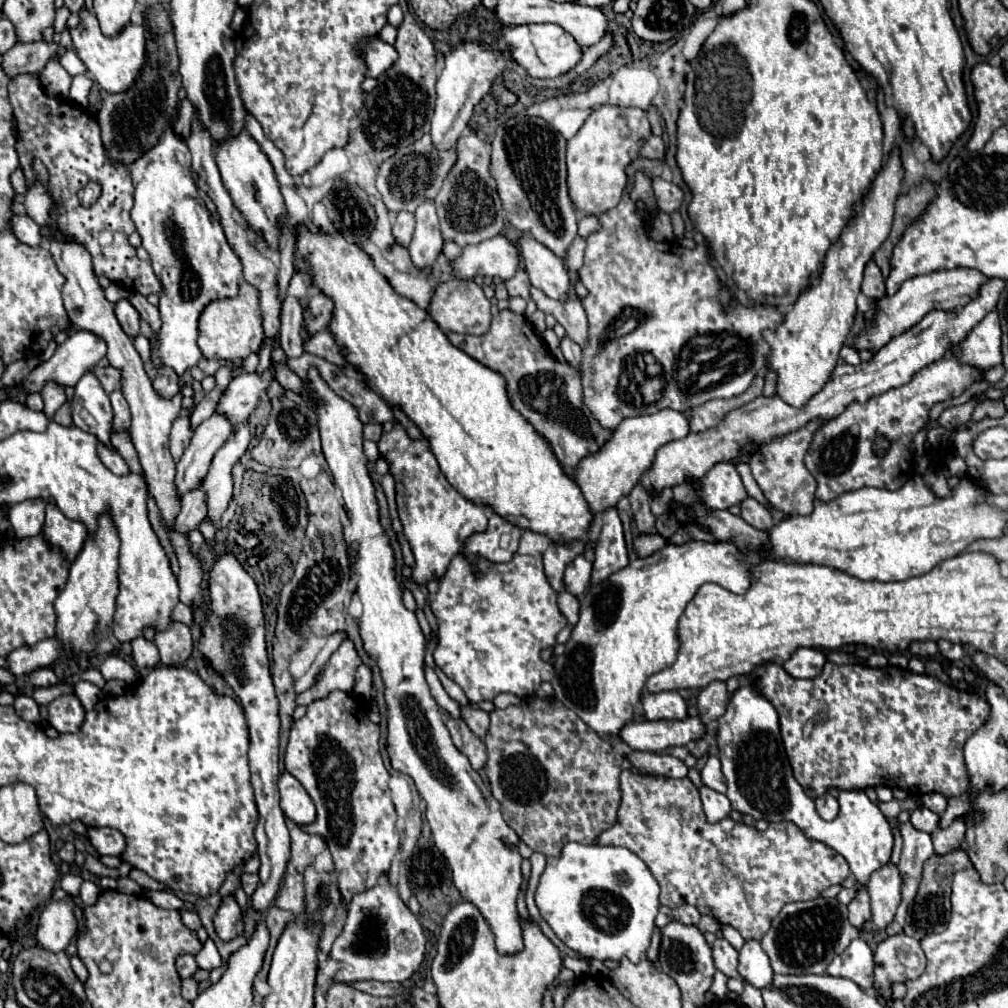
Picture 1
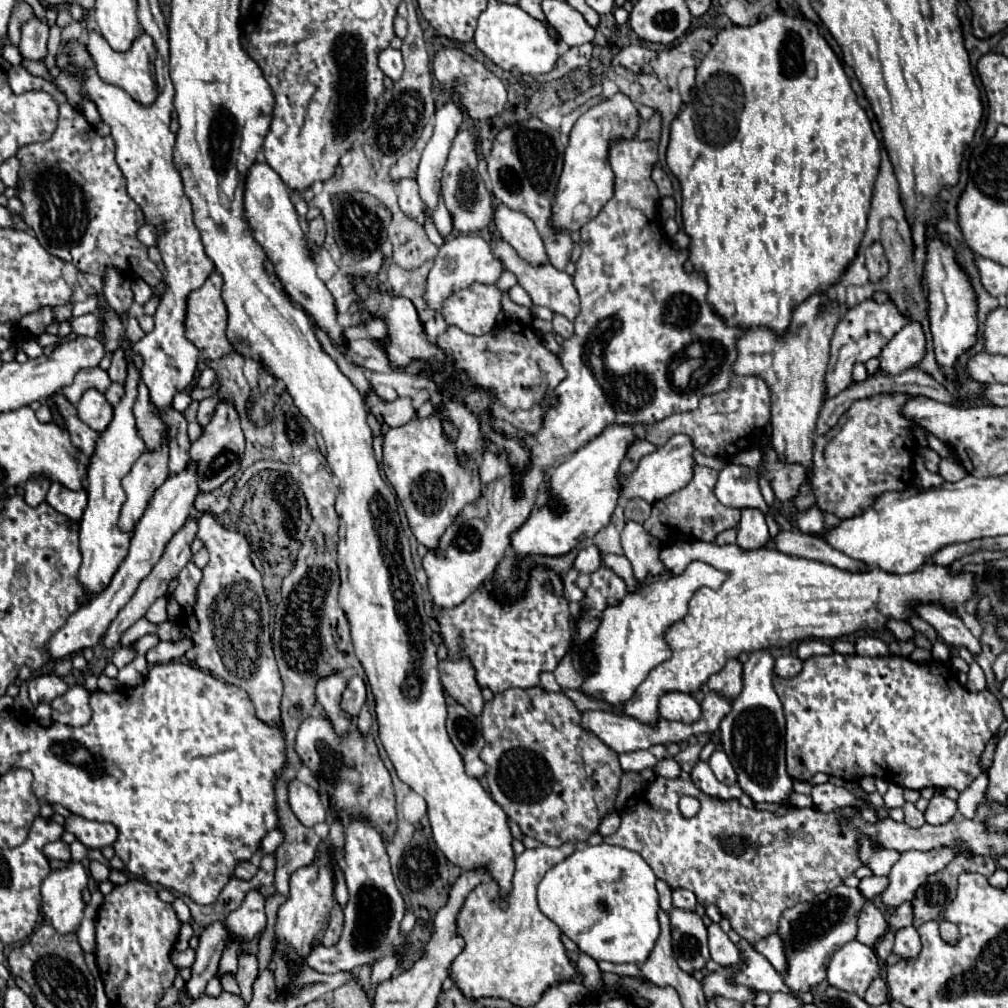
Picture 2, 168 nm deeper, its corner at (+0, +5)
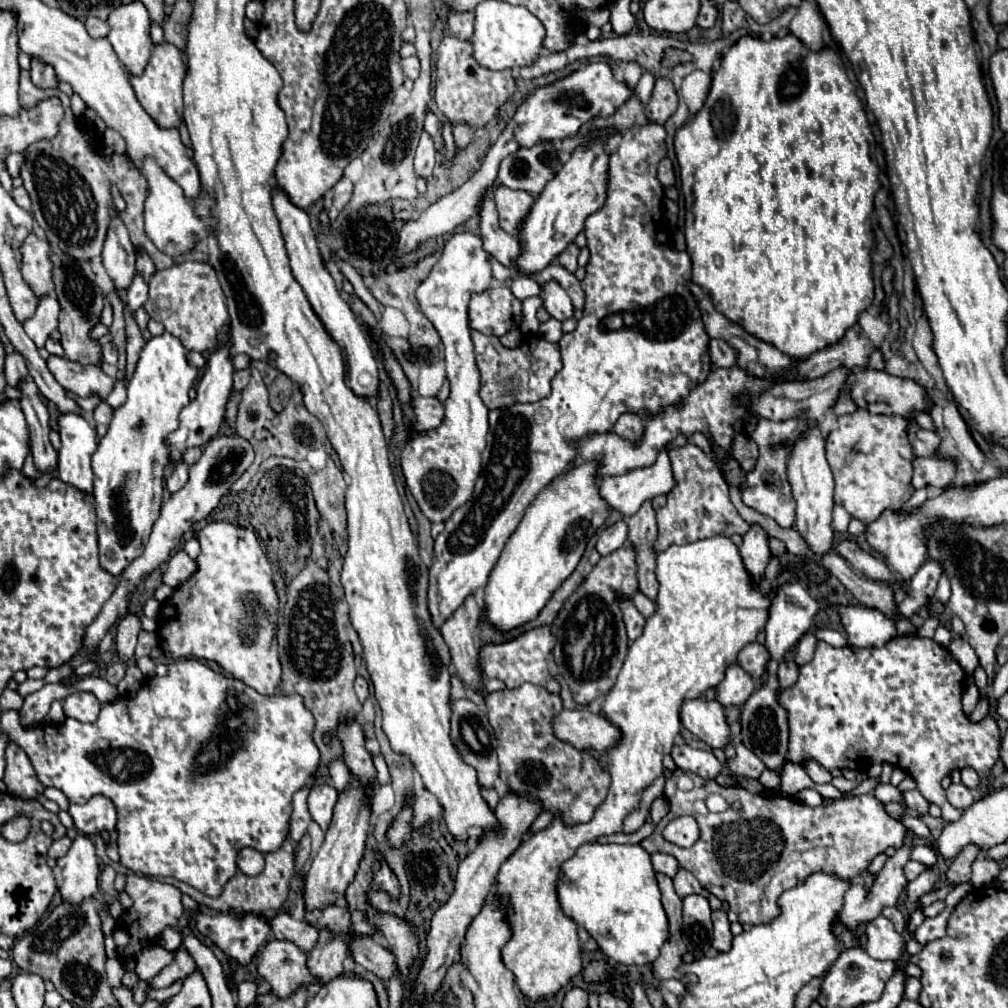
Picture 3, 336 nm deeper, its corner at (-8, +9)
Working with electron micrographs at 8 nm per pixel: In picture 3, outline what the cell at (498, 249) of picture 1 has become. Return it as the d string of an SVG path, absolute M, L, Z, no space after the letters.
M455 233L447 241L439 263L417 287L421 311L433 323L443 341L447 377L451 381L451 395L445 401L443 423L433 431L417 433L417 437L409 441L401 453L401 467L407 487L431 523L447 521L451 513L471 497L475 479L481 471L481 453L485 449L485 435L489 429L489 409L479 397L479 371L473 353L467 307L471 295L485 291L491 281L489 255L483 251L481 239L473 233Z

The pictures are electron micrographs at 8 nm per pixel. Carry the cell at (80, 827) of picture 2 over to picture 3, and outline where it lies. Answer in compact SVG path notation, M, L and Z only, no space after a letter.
M93 795L83 805L71 805L69 807L69 815L73 817L75 827L79 831L83 831L85 835L101 833L103 829L113 831L115 823L117 823L115 805L105 795Z

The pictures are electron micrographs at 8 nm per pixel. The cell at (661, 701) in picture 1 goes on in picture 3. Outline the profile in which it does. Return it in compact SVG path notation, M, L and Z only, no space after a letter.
M691 699L683 703L681 709L683 727L687 727L693 735L705 741L711 749L725 749L733 743L733 735L727 723L725 707L717 701L707 699Z

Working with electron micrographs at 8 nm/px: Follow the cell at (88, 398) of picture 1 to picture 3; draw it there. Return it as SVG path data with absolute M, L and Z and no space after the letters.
M101 403L101 405L95 409L95 415L93 415L93 419L95 419L97 435L99 435L99 437L103 437L103 435L107 433L107 429L109 429L109 423L111 423L111 419L113 419L113 409L111 409L107 403Z

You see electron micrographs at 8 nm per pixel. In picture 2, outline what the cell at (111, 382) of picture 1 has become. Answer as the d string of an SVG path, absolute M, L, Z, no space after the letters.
M89 367L89 369L81 369L75 375L75 383L63 389L63 395L75 405L77 399L91 387L99 389L101 393L105 393L105 389L111 385L111 379L107 377L107 371L103 371L101 367Z

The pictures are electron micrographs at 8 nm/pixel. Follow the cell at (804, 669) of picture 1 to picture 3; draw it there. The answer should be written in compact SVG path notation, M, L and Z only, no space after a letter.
M789 661L789 663L779 663L779 669L777 669L779 689L791 687L791 685L797 681L797 675L799 675L799 667L797 667L793 661Z

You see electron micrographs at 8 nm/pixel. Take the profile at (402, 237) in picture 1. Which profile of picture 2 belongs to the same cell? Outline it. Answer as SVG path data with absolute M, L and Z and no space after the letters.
M403 179L397 187L399 191L399 207L409 219L417 219L423 211L423 203L417 193L417 181L415 179Z

